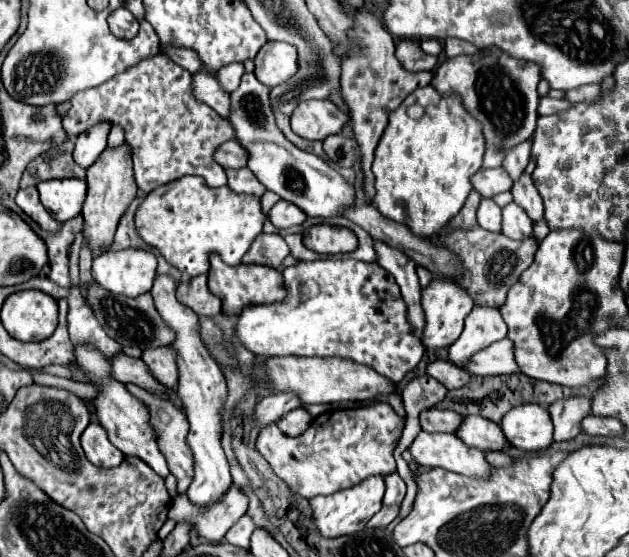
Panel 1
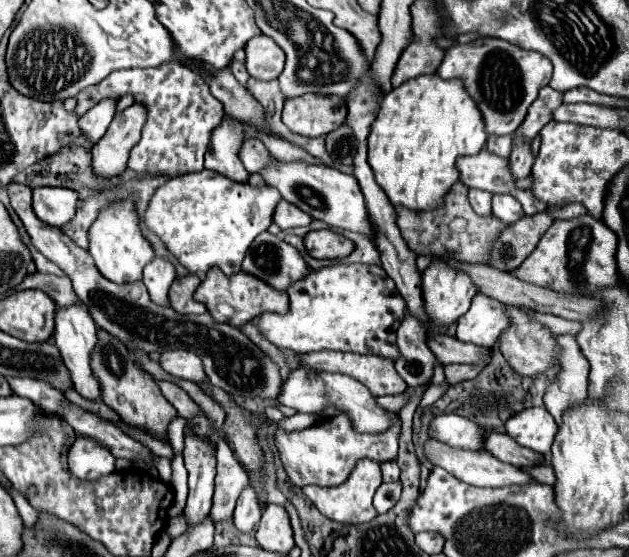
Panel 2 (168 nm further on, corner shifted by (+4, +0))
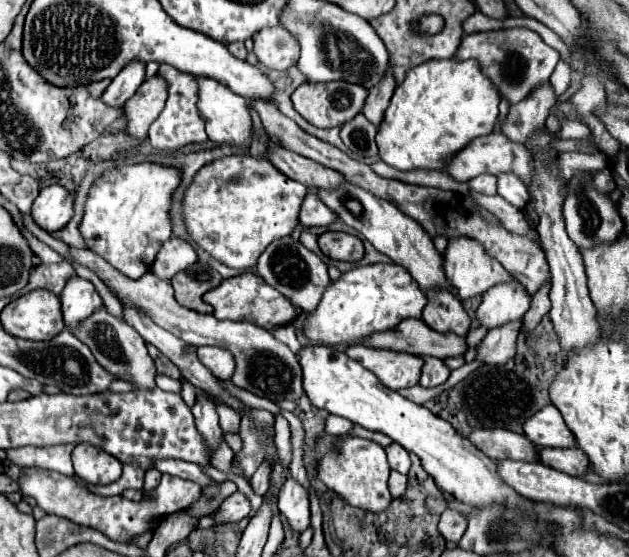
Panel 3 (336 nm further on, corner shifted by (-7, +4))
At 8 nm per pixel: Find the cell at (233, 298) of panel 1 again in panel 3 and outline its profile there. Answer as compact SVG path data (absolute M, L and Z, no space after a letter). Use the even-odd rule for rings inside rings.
M253 271L235 275L231 279L223 279L223 283L219 283L219 287L215 287L203 295L203 301L213 305L213 309L215 309L213 315L217 319L251 321L267 331L271 331L279 325L287 325L301 315L299 307L295 307L285 295L279 295L279 291L275 291L269 283L263 283L263 279L259 279L259 275L255 275Z

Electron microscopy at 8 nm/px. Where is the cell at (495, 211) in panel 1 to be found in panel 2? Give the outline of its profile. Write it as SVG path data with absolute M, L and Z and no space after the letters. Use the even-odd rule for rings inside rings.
M470 189L468 199L470 199L472 209L476 209L476 213L478 213L478 215L490 215L490 213L492 213L492 209L490 209L492 193L482 191L482 189Z

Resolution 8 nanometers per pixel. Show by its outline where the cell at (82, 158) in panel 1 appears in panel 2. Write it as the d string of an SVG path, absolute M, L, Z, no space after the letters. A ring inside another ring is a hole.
M106 97L106 99L102 99L100 103L96 103L92 109L88 109L88 111L80 117L80 129L84 131L84 135L90 137L92 141L98 141L98 139L106 133L110 121L112 121L112 117L114 117L116 105L118 105L116 99Z

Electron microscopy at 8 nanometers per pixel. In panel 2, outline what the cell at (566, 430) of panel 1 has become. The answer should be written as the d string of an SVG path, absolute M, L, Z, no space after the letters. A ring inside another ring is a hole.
M556 335L558 343L558 361L560 361L560 373L556 379L548 385L544 393L544 405L560 423L562 413L586 399L588 389L588 373L590 363L582 355L576 337L574 335Z

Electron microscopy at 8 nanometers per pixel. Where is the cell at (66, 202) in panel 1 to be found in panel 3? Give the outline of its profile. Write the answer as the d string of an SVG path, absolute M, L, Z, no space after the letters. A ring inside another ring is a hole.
M61 185L43 187L39 197L33 203L33 221L49 231L55 233L63 229L73 217L73 193Z

